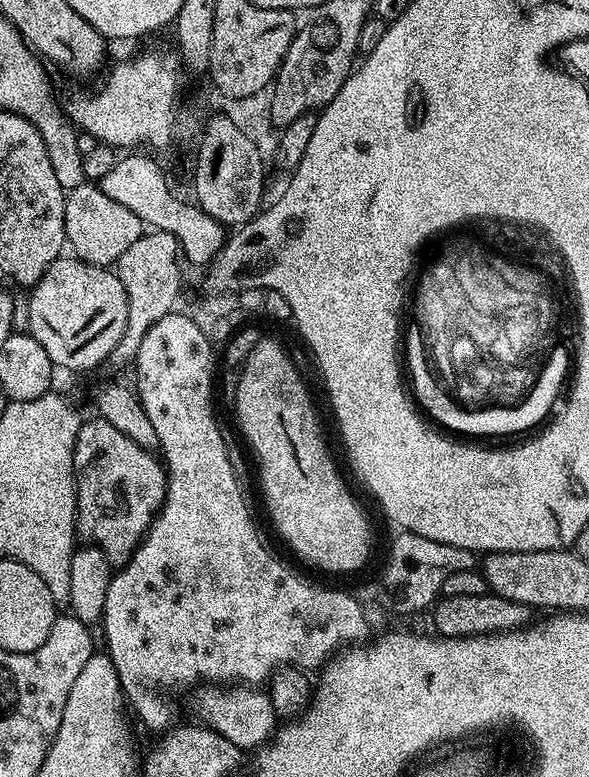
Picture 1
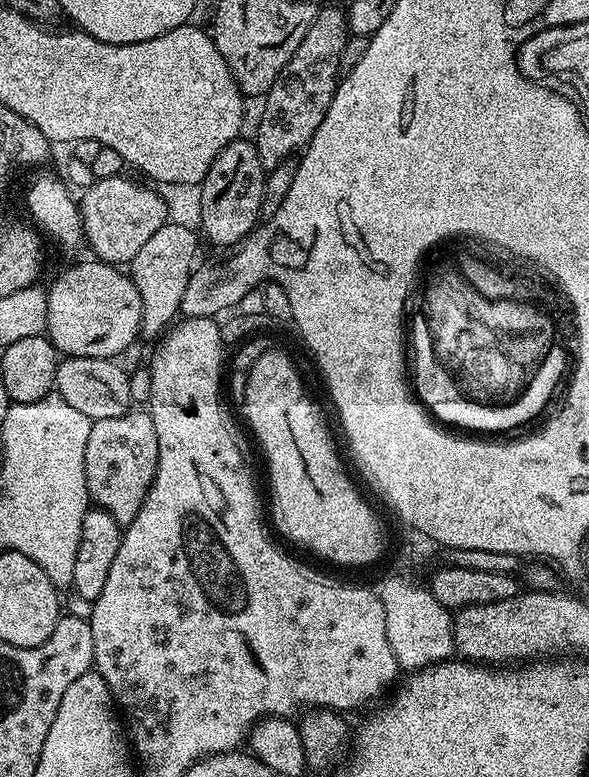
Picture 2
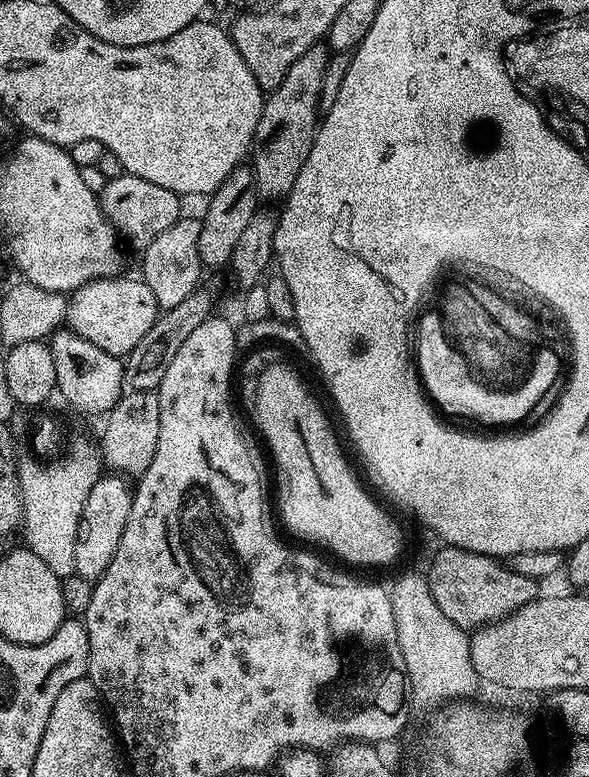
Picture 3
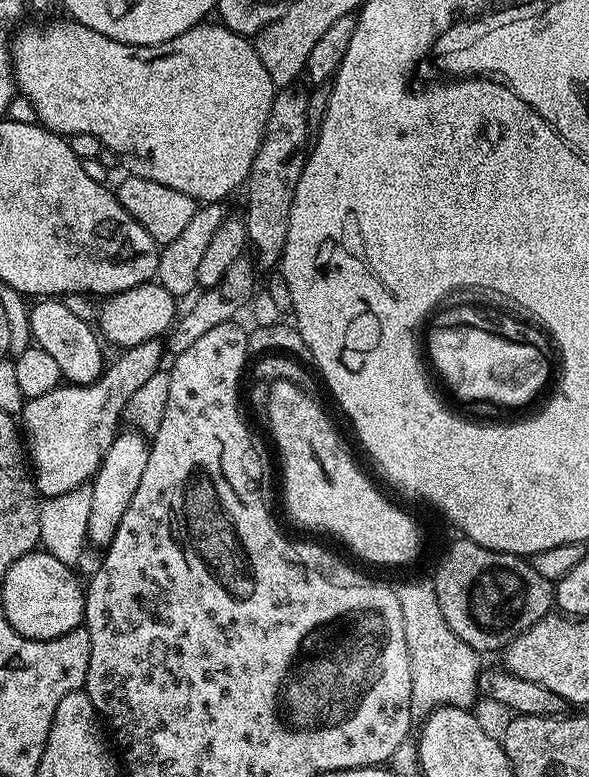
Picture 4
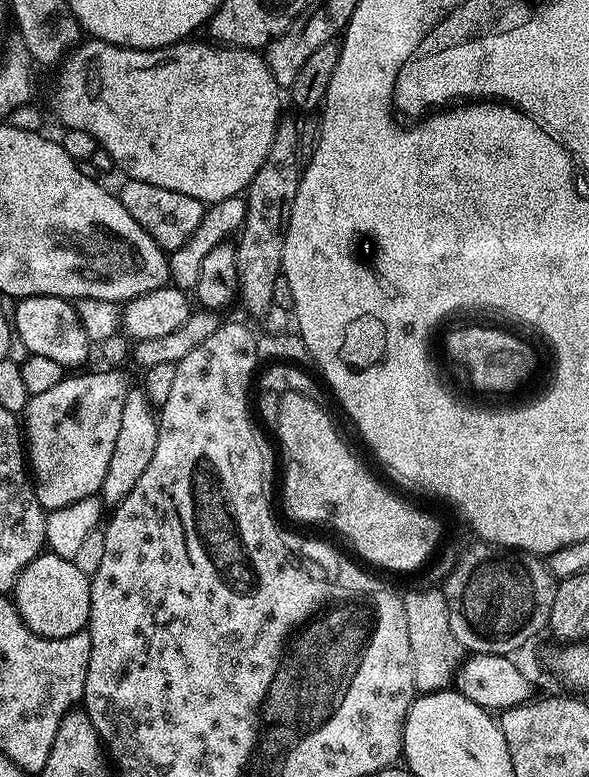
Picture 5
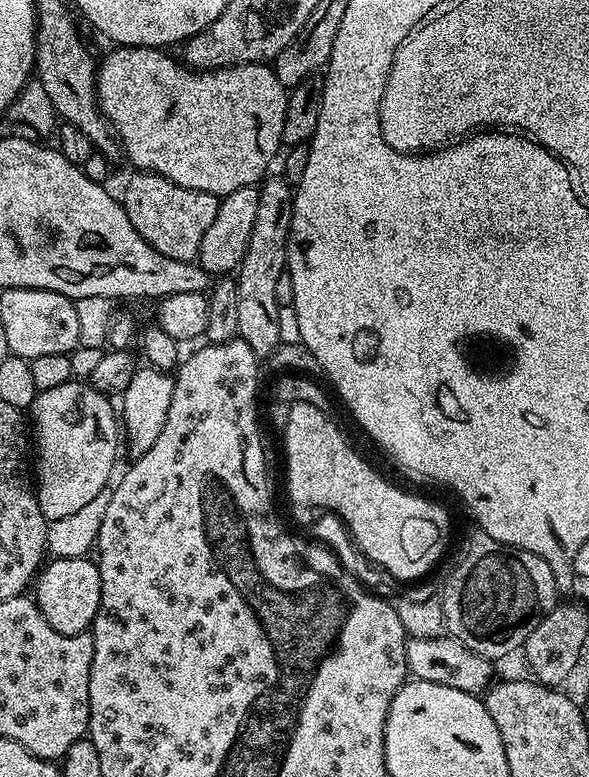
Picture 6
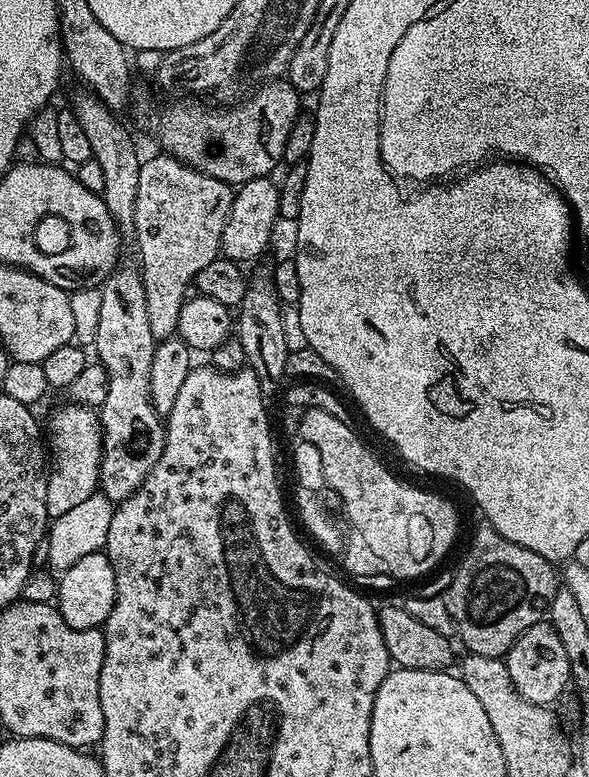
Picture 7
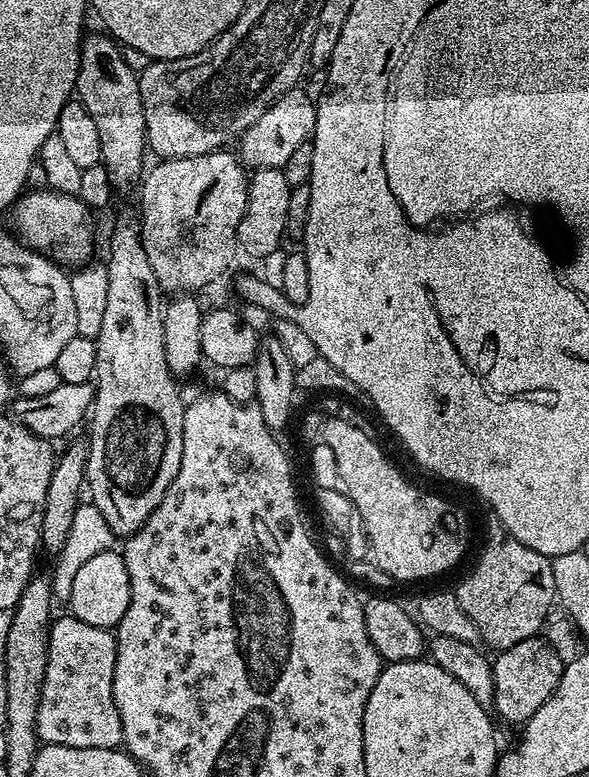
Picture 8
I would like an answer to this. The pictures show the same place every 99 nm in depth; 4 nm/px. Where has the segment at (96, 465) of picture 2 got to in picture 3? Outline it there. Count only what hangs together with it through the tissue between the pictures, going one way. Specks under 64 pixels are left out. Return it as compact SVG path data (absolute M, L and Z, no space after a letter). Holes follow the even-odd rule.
M125 391L120 400L107 413L104 424L104 437L98 440L98 447L102 453L102 464L105 469L116 474L123 474L128 478L138 478L154 462L154 450L158 450L158 395L156 392Z

